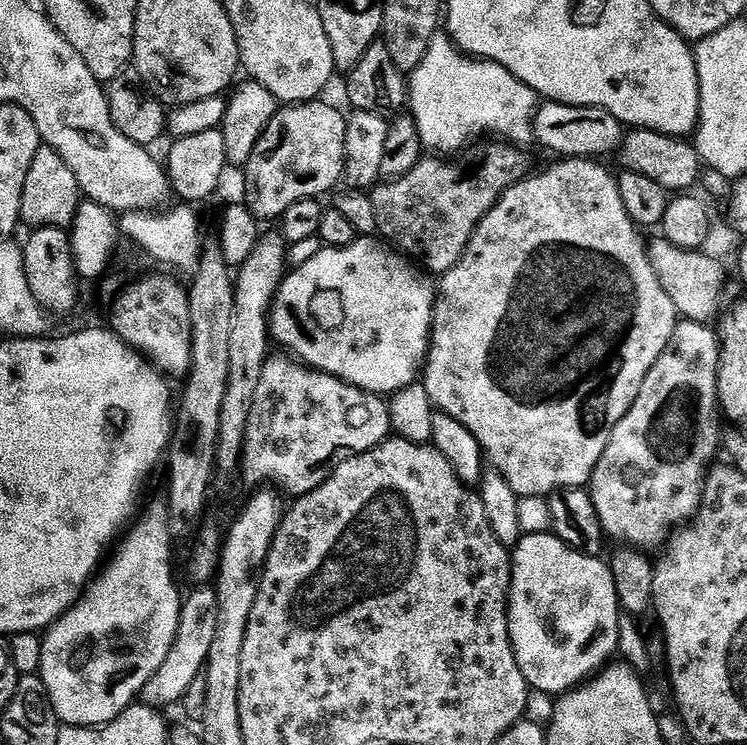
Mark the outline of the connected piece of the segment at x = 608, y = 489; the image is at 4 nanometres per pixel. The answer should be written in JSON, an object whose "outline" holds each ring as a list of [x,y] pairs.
{"outline":[[[681,319],[677,323],[666,350],[662,350],[662,354],[658,358],[658,362],[654,362],[650,374],[646,374],[630,410],[620,419],[618,426],[614,426],[614,430],[610,434],[610,442],[606,446],[598,466],[592,472],[590,495],[605,533],[609,537],[620,538],[622,539],[620,541],[627,542],[641,550],[656,547],[659,549],[667,541],[670,530],[683,525],[695,516],[696,510],[700,506],[700,495],[704,492],[704,478],[708,474],[710,465],[717,459],[716,450],[718,452],[721,447],[722,425],[720,426],[719,422],[716,421],[716,416],[718,417],[716,391],[718,390],[718,370],[720,369],[720,338],[715,327],[708,327],[712,326],[699,320]]]}

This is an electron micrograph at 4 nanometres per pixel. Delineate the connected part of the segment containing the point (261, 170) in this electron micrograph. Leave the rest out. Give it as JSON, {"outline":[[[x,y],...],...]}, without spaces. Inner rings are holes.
{"outline":[[[317,98],[307,104],[281,107],[266,126],[262,138],[258,138],[254,154],[250,154],[242,166],[242,200],[257,221],[275,221],[283,217],[284,212],[294,206],[294,202],[323,197],[323,192],[331,193],[337,187],[335,184],[344,180],[348,122],[345,113],[324,102]]]}

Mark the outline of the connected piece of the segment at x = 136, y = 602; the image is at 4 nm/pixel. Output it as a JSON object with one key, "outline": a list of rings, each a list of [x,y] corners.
{"outline":[[[163,503],[152,504],[140,516],[140,521],[127,529],[128,537],[124,541],[119,541],[120,549],[116,552],[116,557],[112,561],[109,559],[103,565],[102,571],[89,583],[84,589],[79,600],[43,633],[42,639],[42,666],[39,670],[39,677],[46,690],[50,694],[50,702],[58,714],[61,725],[75,726],[78,728],[94,728],[108,724],[114,718],[118,718],[128,708],[132,707],[134,701],[143,693],[146,682],[150,682],[152,675],[160,669],[162,662],[170,654],[170,650],[176,641],[176,635],[180,629],[180,605],[182,603],[182,592],[176,589],[176,580],[172,577],[172,543],[174,537],[172,534],[172,525],[168,519],[168,510]]]}

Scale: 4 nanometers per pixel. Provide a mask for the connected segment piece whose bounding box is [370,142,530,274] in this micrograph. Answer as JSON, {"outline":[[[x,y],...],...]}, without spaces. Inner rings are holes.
{"outline":[[[498,143],[469,147],[455,157],[457,160],[432,154],[429,160],[420,159],[414,170],[397,180],[377,183],[370,192],[377,233],[421,269],[435,274],[450,271],[463,258],[476,227],[497,204],[500,195],[530,175],[525,149],[514,143]]]}

